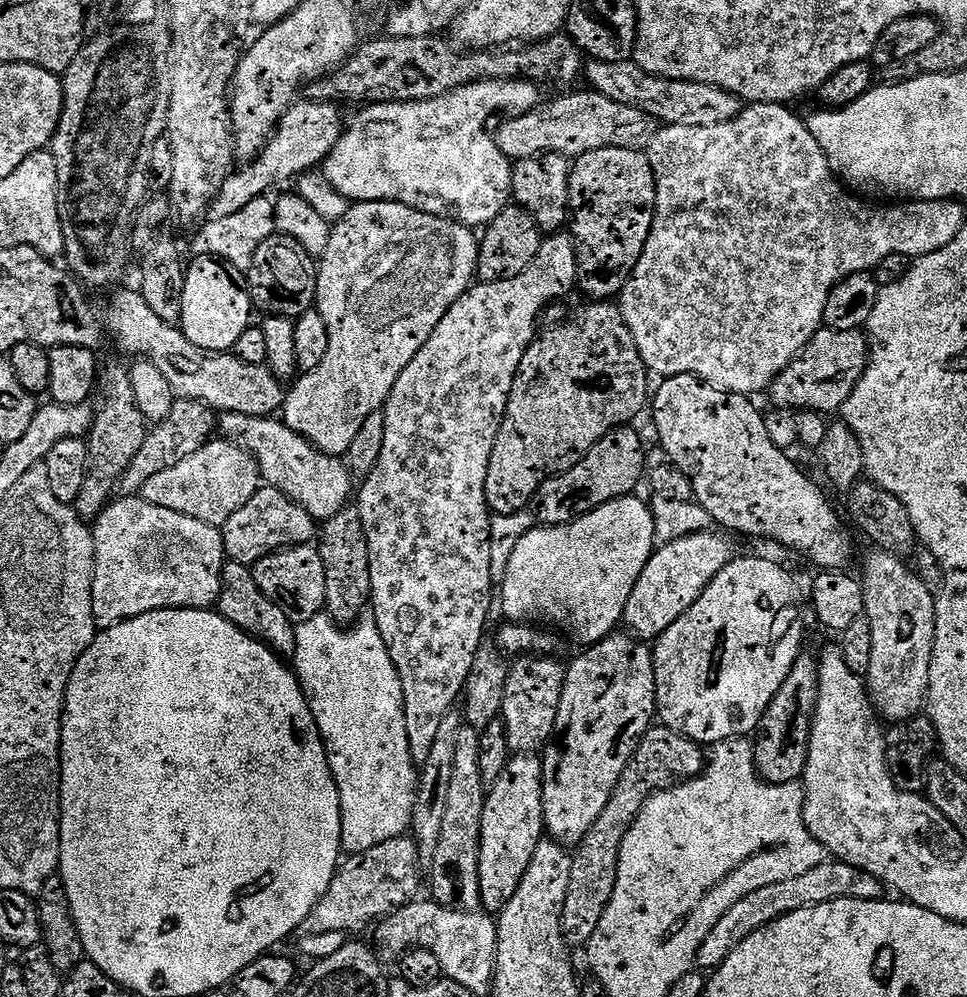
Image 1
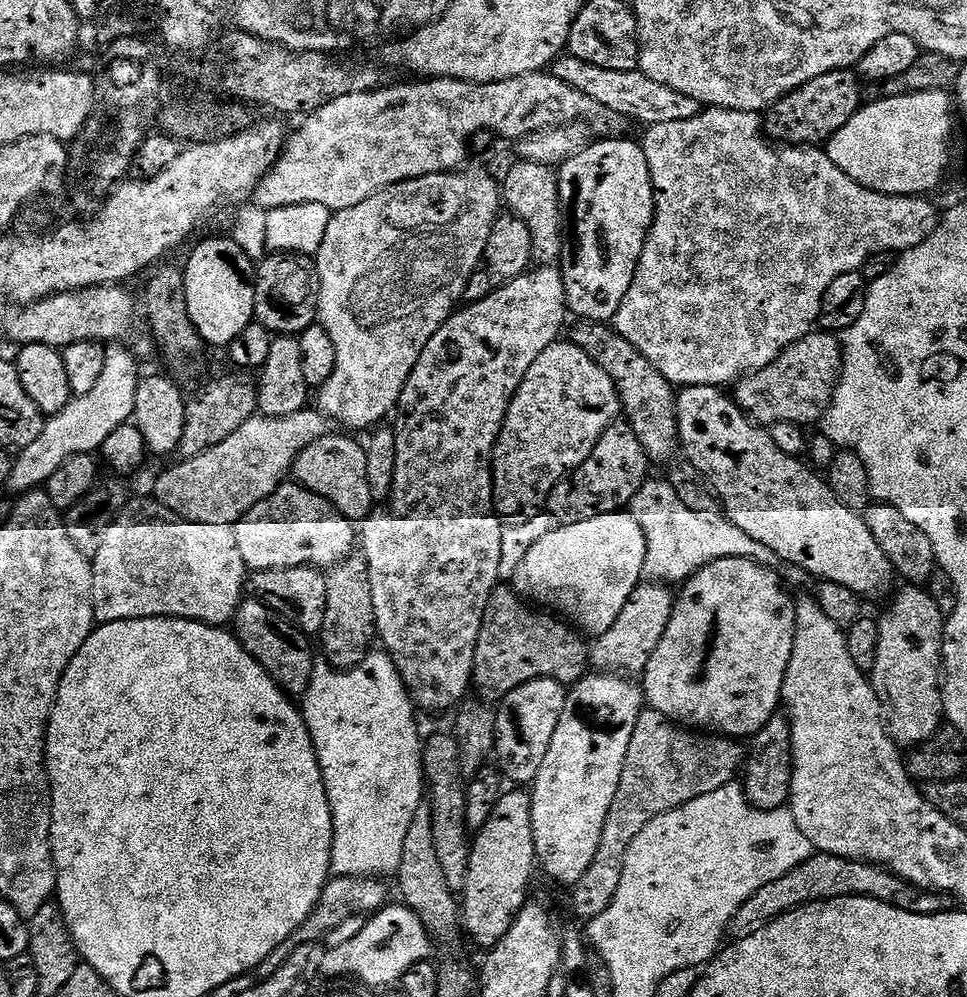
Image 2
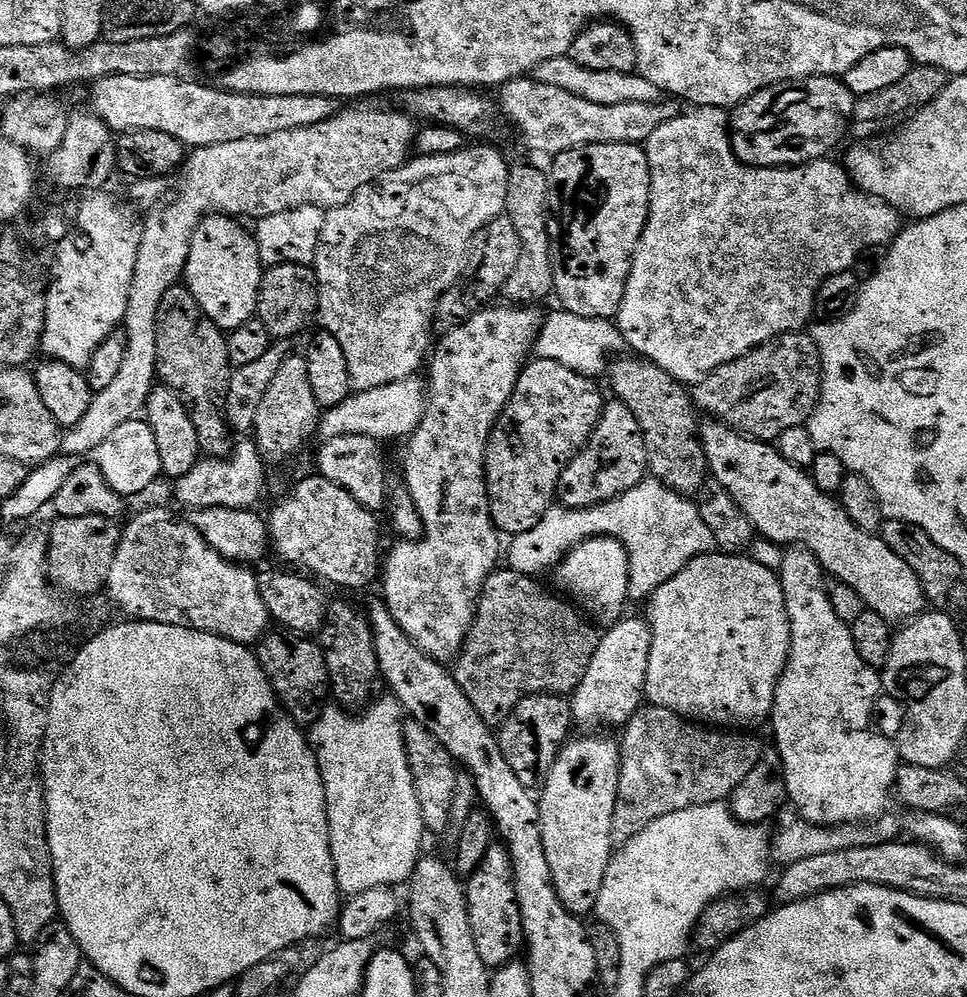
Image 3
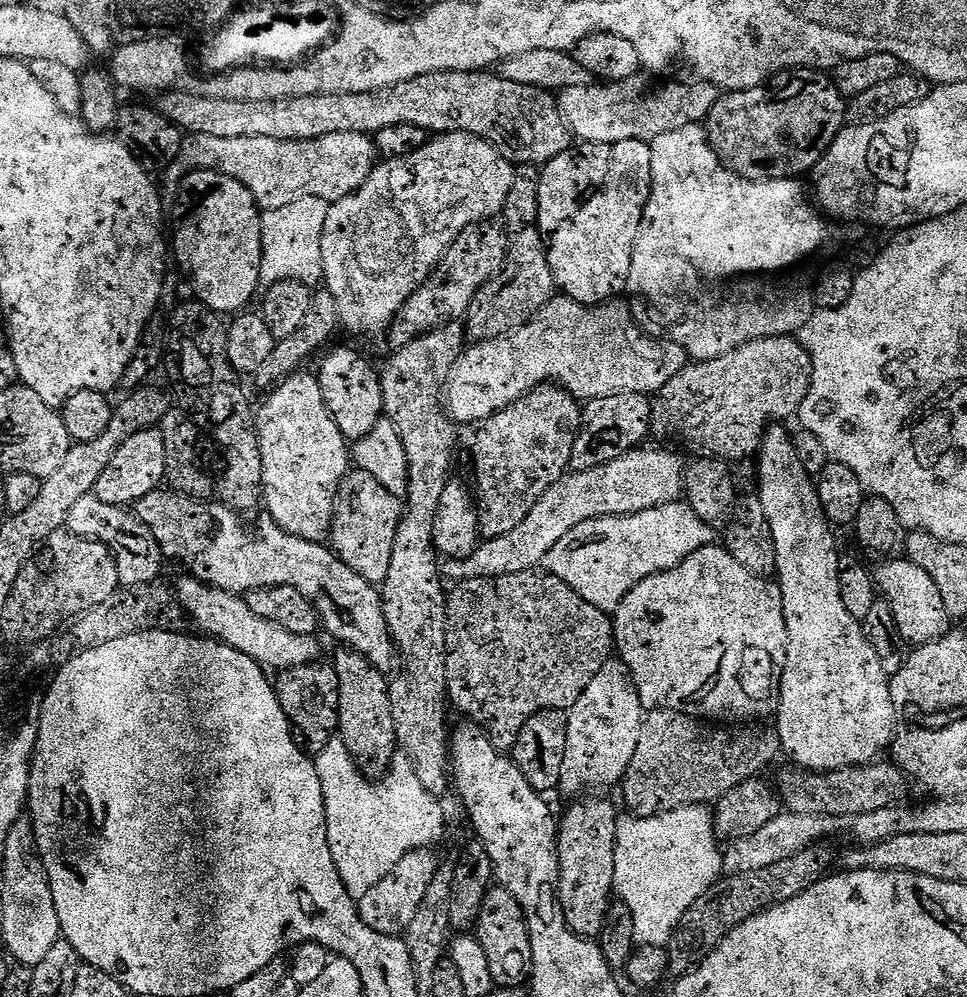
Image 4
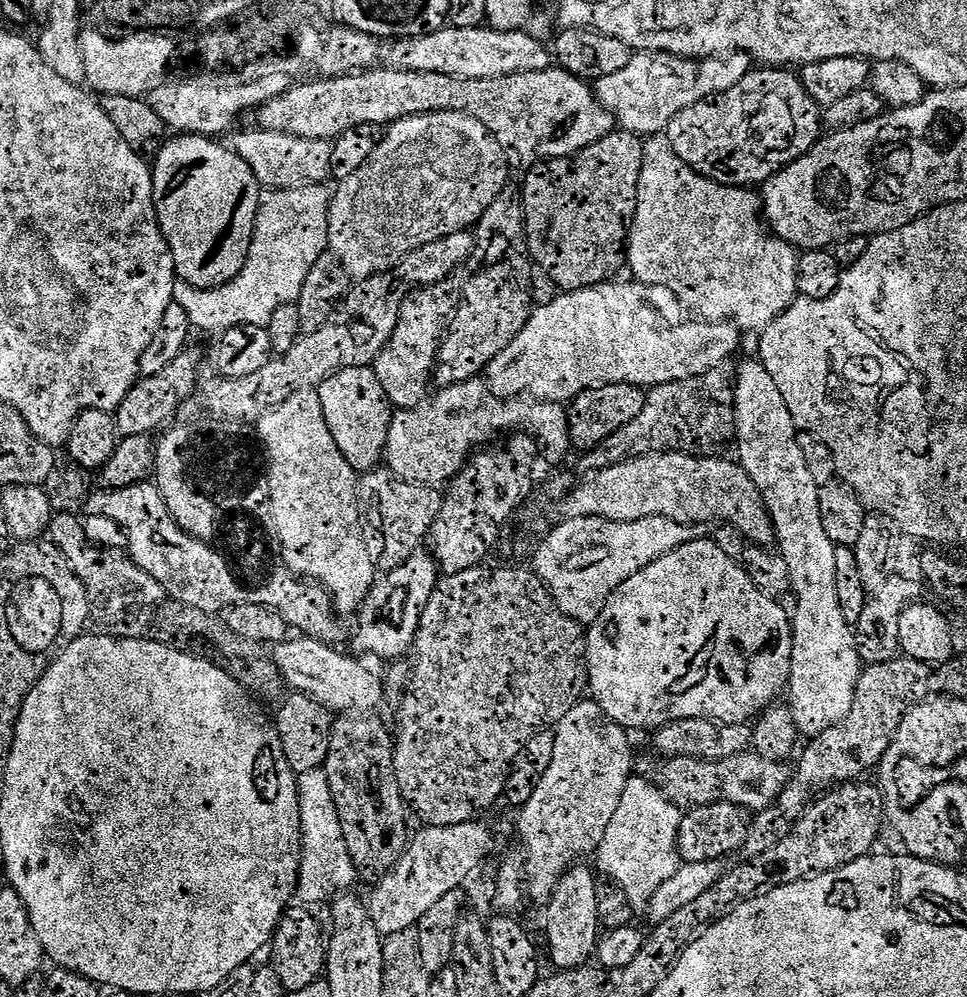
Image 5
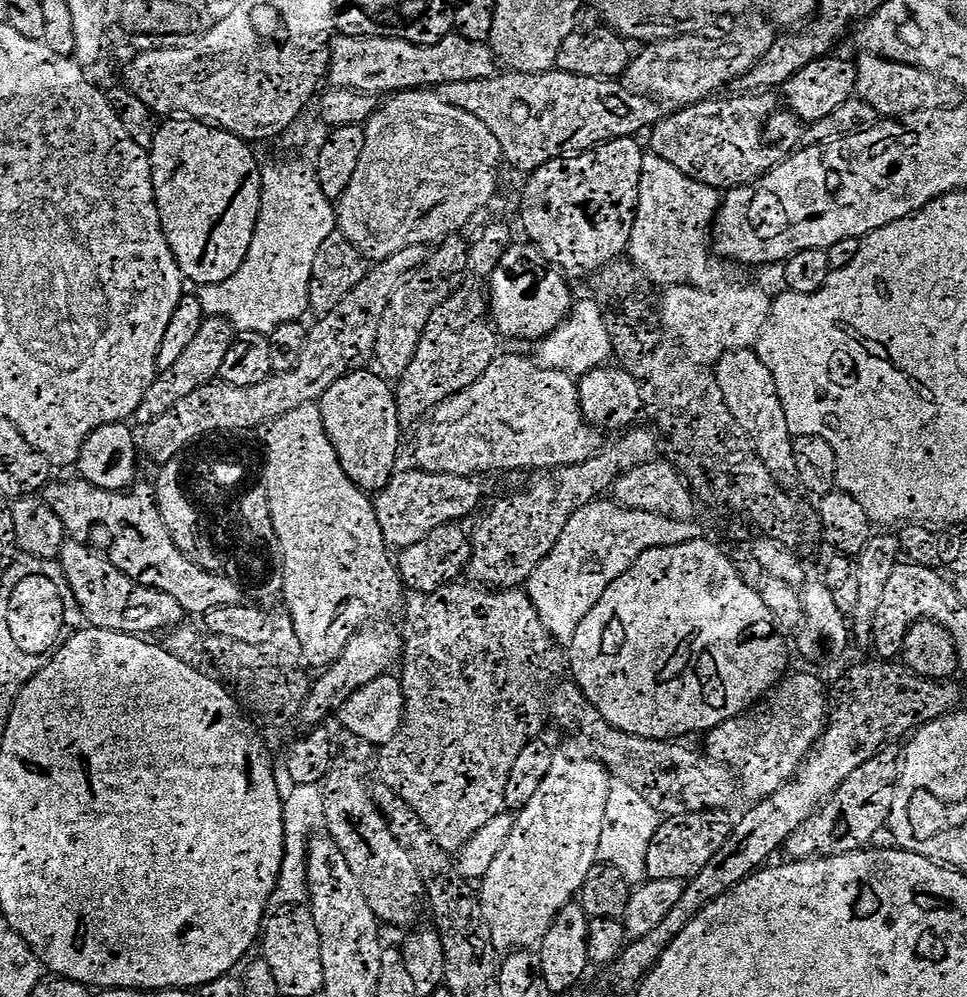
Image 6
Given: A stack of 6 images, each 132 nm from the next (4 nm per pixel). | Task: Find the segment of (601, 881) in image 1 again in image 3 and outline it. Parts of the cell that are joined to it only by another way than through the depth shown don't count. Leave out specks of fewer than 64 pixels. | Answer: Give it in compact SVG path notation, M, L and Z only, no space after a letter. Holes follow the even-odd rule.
M663 706L641 707L622 733L624 740L619 741L620 781L616 787L616 805L612 819L612 843L616 846L630 842L646 825L666 814L727 801L742 778L746 778L746 774L750 774L750 770L754 770L754 766L762 759L759 742L748 736L752 734L725 734L723 731L689 722Z

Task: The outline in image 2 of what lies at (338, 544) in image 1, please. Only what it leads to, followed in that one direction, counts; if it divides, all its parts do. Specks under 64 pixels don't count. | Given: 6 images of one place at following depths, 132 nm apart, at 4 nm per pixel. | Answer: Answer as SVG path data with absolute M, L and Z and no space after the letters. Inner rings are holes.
M353 554L326 576L326 618L318 633L318 640L324 647L323 659L337 670L356 668L373 647L375 636L376 619L374 598L370 598L370 574L363 555Z

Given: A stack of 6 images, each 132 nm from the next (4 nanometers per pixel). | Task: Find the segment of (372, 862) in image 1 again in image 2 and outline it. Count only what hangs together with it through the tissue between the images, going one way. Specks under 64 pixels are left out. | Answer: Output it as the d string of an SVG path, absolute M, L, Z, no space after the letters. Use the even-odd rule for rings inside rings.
M337 876L329 879L327 884L324 885L324 890L317 900L314 911L307 916L305 922L302 922L302 926L294 930L294 933L290 934L290 937L286 938L285 942L276 946L266 959L259 964L256 969L257 975L264 979L274 974L279 966L284 965L293 956L294 951L298 950L298 946L325 939L329 932L336 926L340 926L348 918L356 915L368 916L378 912L389 899L389 897L387 898L388 890L385 884L387 884L385 881L377 877L367 876Z

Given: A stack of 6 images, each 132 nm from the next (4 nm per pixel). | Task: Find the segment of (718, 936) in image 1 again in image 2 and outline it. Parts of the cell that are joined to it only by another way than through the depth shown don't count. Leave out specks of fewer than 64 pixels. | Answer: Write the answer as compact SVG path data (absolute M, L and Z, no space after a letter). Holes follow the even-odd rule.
M813 854L809 860L790 870L790 874L778 878L778 882L764 884L762 890L754 893L732 920L731 935L734 934L733 937L736 938L748 936L762 925L775 920L777 916L791 912L793 908L803 908L806 904L833 900L839 896L869 896L893 904L896 908L909 908L912 912L928 912L937 907L935 895L922 894L921 889L906 883L879 864L867 864L864 860L847 860L842 856Z

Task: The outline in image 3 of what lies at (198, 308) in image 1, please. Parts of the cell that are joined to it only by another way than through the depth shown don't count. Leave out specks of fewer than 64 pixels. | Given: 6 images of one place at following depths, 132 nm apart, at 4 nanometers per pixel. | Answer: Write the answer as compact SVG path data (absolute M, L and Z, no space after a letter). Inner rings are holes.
M205 215L192 235L188 261L182 277L188 293L196 299L196 305L225 334L233 332L235 328L241 328L257 315L256 303L260 293L260 277L262 275L260 252L256 248L253 233L249 229L247 232L240 224L243 223L239 219L230 216Z

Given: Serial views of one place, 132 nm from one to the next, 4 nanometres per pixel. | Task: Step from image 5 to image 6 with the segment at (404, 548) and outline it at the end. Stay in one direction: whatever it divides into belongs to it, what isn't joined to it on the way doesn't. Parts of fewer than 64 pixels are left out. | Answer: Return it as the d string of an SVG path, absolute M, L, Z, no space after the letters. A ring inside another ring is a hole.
M421 468L414 470L403 470L393 473L391 481L384 489L381 489L375 497L376 517L379 520L379 526L382 528L384 540L389 549L399 550L409 548L422 541L434 529L441 528L443 525L464 521L480 504L480 496L472 491L473 479L471 477L438 474L437 472L425 472Z

